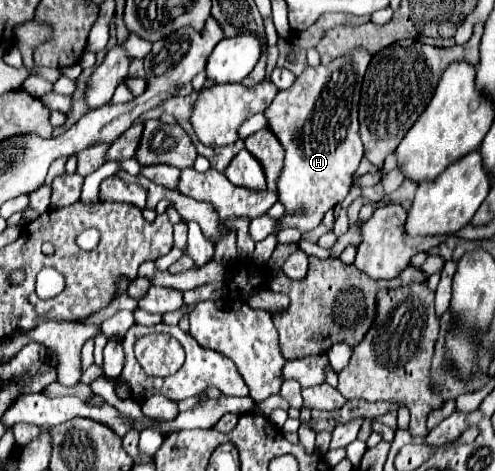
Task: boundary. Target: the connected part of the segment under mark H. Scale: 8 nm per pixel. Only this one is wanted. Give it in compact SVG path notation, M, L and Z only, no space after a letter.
M355 50L335 58L329 66L307 66L291 88L277 92L267 108L269 128L285 148L285 166L277 188L279 202L287 212L279 218L273 234L283 228L299 228L301 232L313 230L323 214L347 196L353 182L351 178L363 156L357 106L369 60L371 54Z

